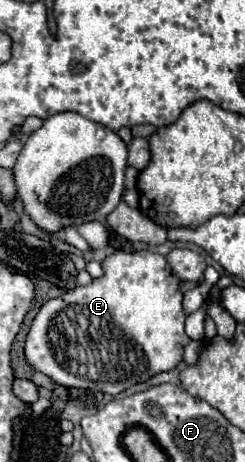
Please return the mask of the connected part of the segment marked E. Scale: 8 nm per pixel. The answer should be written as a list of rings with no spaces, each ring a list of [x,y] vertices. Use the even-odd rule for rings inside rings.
[[[116,251],[102,261],[104,275],[94,279],[90,285],[76,287],[64,293],[64,297],[50,299],[42,305],[32,321],[26,337],[24,353],[28,363],[48,375],[54,383],[78,389],[96,389],[102,393],[118,395],[136,383],[144,383],[158,373],[172,371],[184,357],[184,347],[190,337],[184,331],[186,313],[182,307],[184,293],[180,291],[182,281],[172,273],[170,265],[160,253],[152,251]],[[80,343],[82,343],[82,375],[80,375]]]

